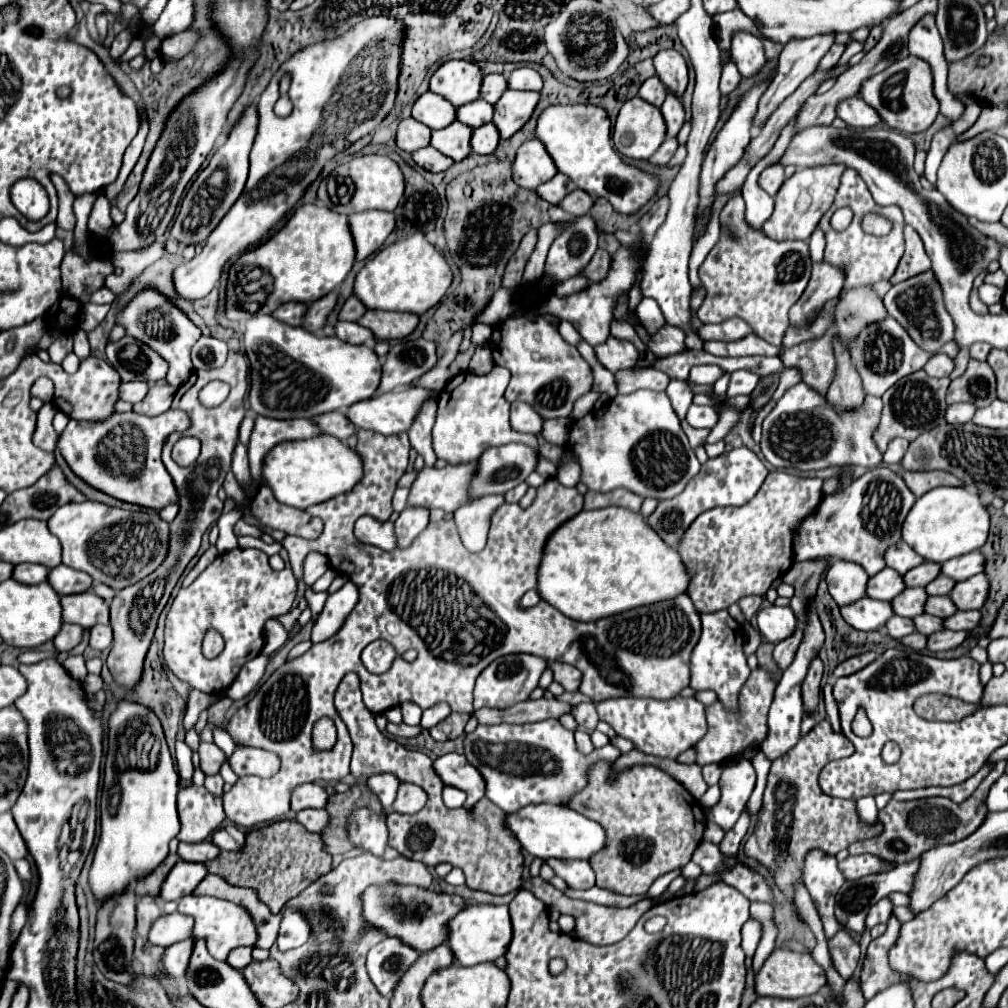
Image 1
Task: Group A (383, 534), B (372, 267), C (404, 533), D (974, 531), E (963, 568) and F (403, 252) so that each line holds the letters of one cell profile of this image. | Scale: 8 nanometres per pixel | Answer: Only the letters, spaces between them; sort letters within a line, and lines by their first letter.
A
B F
C
D
E

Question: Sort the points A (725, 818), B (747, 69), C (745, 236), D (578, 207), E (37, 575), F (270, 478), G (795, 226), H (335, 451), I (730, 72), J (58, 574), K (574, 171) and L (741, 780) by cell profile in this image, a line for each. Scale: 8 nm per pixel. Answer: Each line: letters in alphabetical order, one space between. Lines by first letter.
A L
B
C
D
E
F H
G
I
J
K

